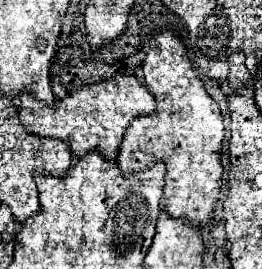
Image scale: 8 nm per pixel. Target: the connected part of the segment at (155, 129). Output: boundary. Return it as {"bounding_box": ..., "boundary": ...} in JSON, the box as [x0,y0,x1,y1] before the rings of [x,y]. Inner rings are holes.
{"bounding_box":[118,28,224,228],"boundary":[[[172,28],[160,30],[154,40],[150,40],[150,50],[142,62],[142,72],[152,72],[148,76],[152,80],[156,78],[156,84],[150,86],[154,90],[156,110],[150,116],[132,120],[130,128],[126,130],[126,138],[122,138],[118,166],[122,172],[134,172],[148,168],[162,158],[166,164],[162,206],[174,218],[184,216],[190,218],[192,224],[206,228],[214,224],[214,204],[220,198],[224,174],[220,162],[224,140],[220,108],[206,92],[204,82],[188,58],[186,46]],[[154,72],[162,72],[162,76],[154,76]],[[160,78],[162,82],[158,82]]]}

